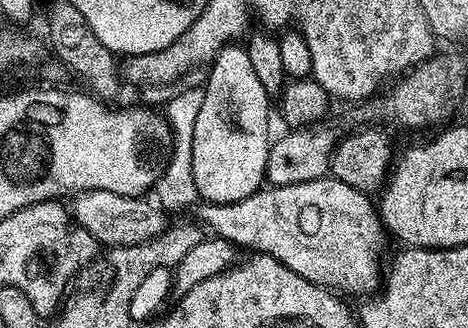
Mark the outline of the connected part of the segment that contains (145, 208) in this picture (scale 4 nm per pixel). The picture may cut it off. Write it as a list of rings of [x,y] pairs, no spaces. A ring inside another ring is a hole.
[[[82,190],[72,200],[70,213],[76,225],[90,232],[90,236],[94,236],[97,244],[104,248],[142,244],[158,236],[166,228],[165,211],[161,210],[155,201],[144,196],[131,198],[130,196],[118,196],[118,192]]]

